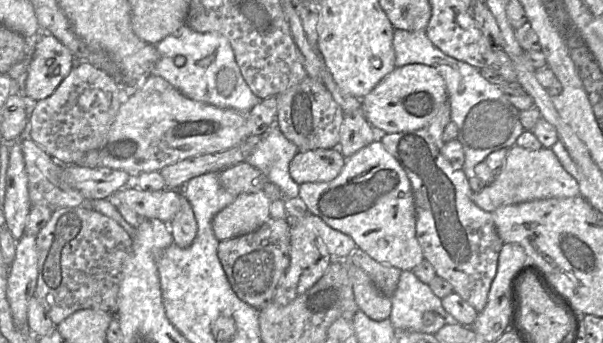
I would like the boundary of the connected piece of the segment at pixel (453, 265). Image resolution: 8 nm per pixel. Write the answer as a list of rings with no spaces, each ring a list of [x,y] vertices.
[[[447,99],[427,126],[411,132],[380,134],[377,140],[380,140],[384,148],[400,163],[411,183],[416,214],[416,237],[424,259],[431,263],[436,276],[449,282],[453,292],[479,313],[486,306],[504,243],[497,233],[492,213],[479,208],[472,200],[473,191],[468,175],[462,169],[454,169],[442,153],[445,144],[442,134],[450,122],[450,104]]]

